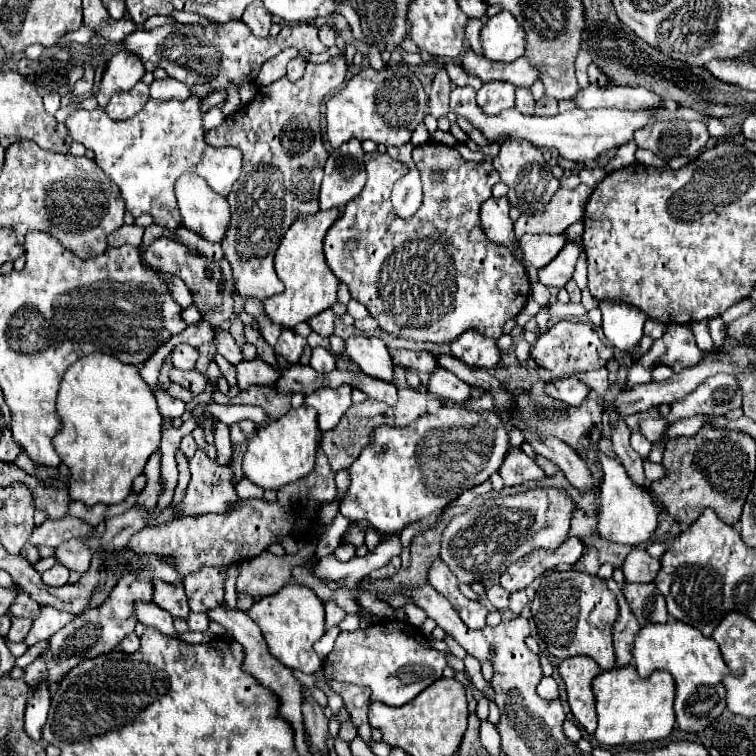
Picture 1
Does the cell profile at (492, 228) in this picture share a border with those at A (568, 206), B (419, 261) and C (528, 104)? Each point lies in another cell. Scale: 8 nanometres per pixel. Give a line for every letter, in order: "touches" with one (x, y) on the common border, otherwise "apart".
A: touches (514, 232)
B: touches (492, 240)
C: apart

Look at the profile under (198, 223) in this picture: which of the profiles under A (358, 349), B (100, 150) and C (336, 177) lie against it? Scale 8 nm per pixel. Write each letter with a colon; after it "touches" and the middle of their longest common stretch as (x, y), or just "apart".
A: apart
B: touches (206, 183)
C: apart

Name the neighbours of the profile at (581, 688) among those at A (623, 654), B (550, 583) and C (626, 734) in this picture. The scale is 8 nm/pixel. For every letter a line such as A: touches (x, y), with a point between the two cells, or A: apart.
A: apart
B: touches (583, 655)
C: touches (595, 702)

